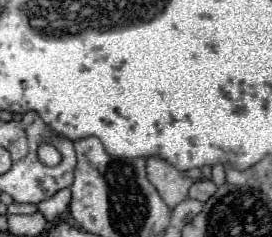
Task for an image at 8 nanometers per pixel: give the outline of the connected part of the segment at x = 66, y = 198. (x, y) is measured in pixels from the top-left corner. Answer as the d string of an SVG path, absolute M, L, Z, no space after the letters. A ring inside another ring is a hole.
M61 189L53 197L49 197L47 201L41 201L39 203L39 211L45 215L47 221L53 221L57 215L61 215L67 209L69 201L71 201L71 191L69 189Z

